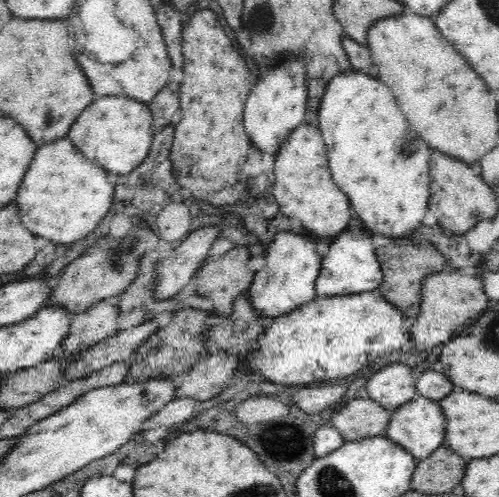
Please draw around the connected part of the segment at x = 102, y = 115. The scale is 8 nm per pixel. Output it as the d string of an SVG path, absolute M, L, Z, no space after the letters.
M130 97L100 98L90 104L70 130L70 140L88 158L110 174L130 174L138 168L152 146L152 114L148 105Z

